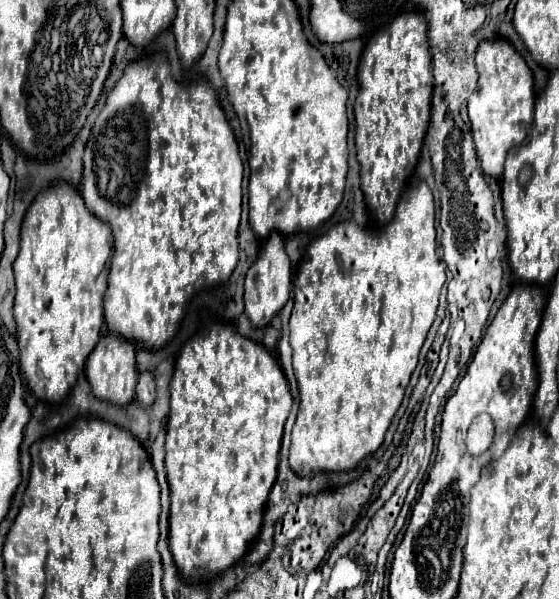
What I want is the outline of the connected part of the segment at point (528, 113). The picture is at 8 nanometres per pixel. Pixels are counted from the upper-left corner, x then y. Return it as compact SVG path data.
M503 38L481 42L475 64L479 72L479 82L467 102L475 152L483 172L493 178L501 178L503 162L509 148L517 146L517 142L525 138L525 130L529 130L529 122L533 122L533 74L523 56L517 54L515 48Z

